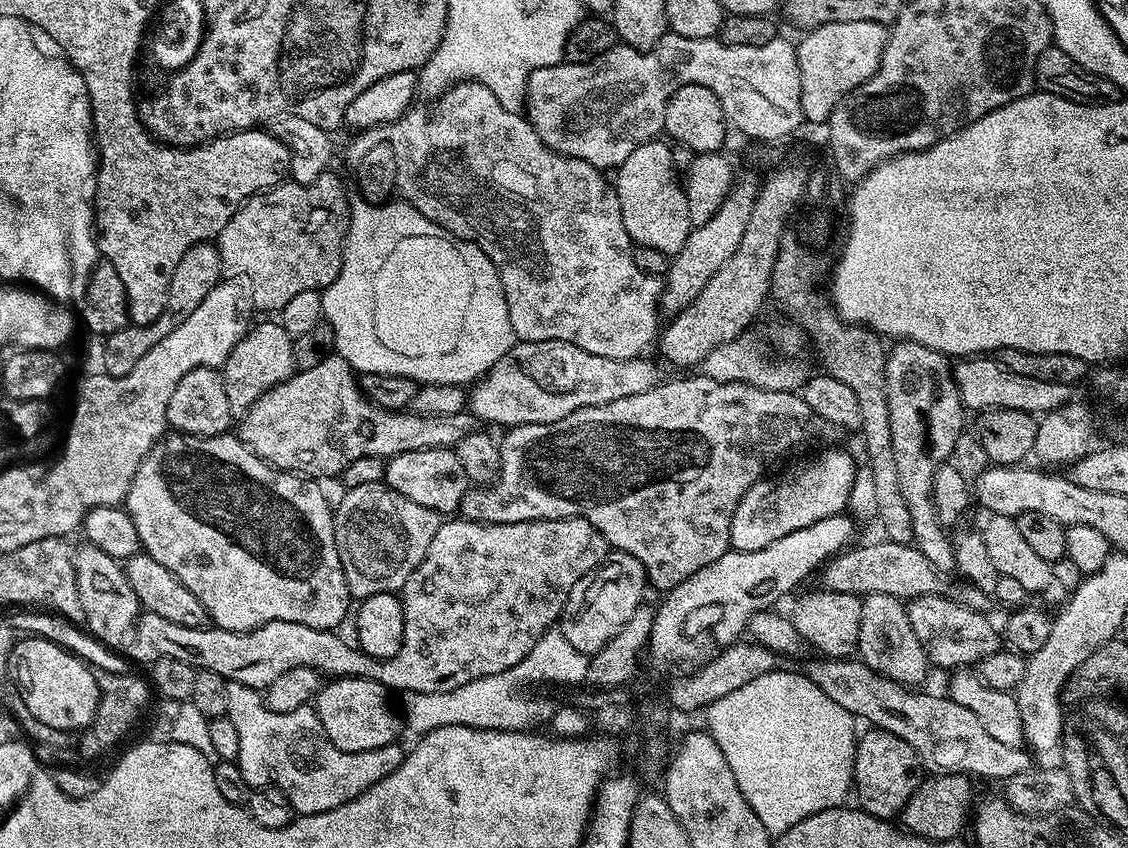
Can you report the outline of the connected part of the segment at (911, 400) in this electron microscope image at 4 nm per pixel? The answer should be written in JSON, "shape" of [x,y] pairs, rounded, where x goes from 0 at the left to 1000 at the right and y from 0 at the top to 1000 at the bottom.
{"shape":[[[806,401],[792,404],[784,421],[785,469],[789,474],[789,521],[793,521],[793,545],[796,545],[796,568],[800,572],[800,588],[803,592],[803,601],[807,601],[809,640],[814,649],[817,649],[817,653],[821,653],[823,662],[835,677],[840,677],[840,673],[843,676],[847,671],[848,644],[845,633],[840,633],[841,624],[833,614],[826,574],[833,548],[843,539],[846,521],[849,521],[851,513],[856,508],[856,482],[844,445],[844,435],[841,421],[836,420],[832,413],[824,413],[824,408],[817,408]]]}

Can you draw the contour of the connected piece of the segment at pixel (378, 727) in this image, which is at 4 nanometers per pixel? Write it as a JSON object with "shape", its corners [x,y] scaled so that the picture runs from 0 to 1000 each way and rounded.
{"shape":[[[307,797],[292,801],[280,820],[278,834],[282,851],[285,851],[285,861],[289,861],[289,870],[293,870],[300,884],[320,887],[349,877],[355,871],[356,844],[352,831],[351,835],[348,831],[347,823],[345,813],[335,804]]]}

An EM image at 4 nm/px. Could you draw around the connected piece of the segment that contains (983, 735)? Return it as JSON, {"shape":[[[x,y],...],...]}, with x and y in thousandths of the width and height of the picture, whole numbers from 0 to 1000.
{"shape":[[[723,776],[715,788],[715,796],[729,818],[736,818],[746,837],[766,849],[773,858],[796,866],[814,889],[818,909],[823,913],[849,913],[889,922],[917,906],[916,893],[907,881],[900,882],[885,875],[856,833],[840,824],[840,820],[825,821],[819,814],[802,811],[789,800],[771,790],[762,776]]]}

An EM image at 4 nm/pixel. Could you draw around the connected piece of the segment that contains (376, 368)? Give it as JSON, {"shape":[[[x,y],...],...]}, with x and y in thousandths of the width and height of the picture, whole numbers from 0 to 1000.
{"shape":[[[316,233],[311,237],[311,243],[312,263],[309,267],[309,284],[305,288],[303,318],[298,331],[284,344],[287,377],[294,386],[298,399],[297,419],[304,422],[316,441],[355,443],[368,448],[372,455],[377,453],[421,454],[459,403],[456,394],[456,384],[452,384],[452,366],[449,356],[449,344],[438,309],[434,309],[433,301],[421,285],[407,283],[392,267],[381,262],[381,257],[378,257],[361,238],[329,241],[327,236]]]}

